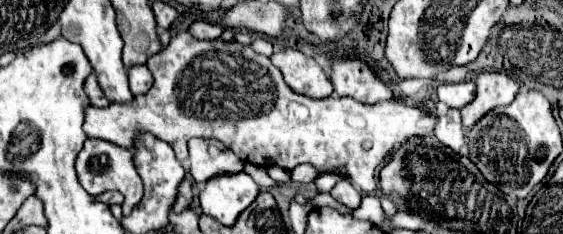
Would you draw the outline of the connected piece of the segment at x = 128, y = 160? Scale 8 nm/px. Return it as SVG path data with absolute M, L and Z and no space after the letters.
M88 138L84 142L84 148L80 150L80 154L76 158L76 174L78 174L78 182L82 184L82 188L90 196L98 196L106 190L116 190L116 192L124 194L122 204L124 216L130 214L132 208L142 200L142 180L140 180L136 168L134 168L134 152L126 150L122 146L116 146L112 142Z

